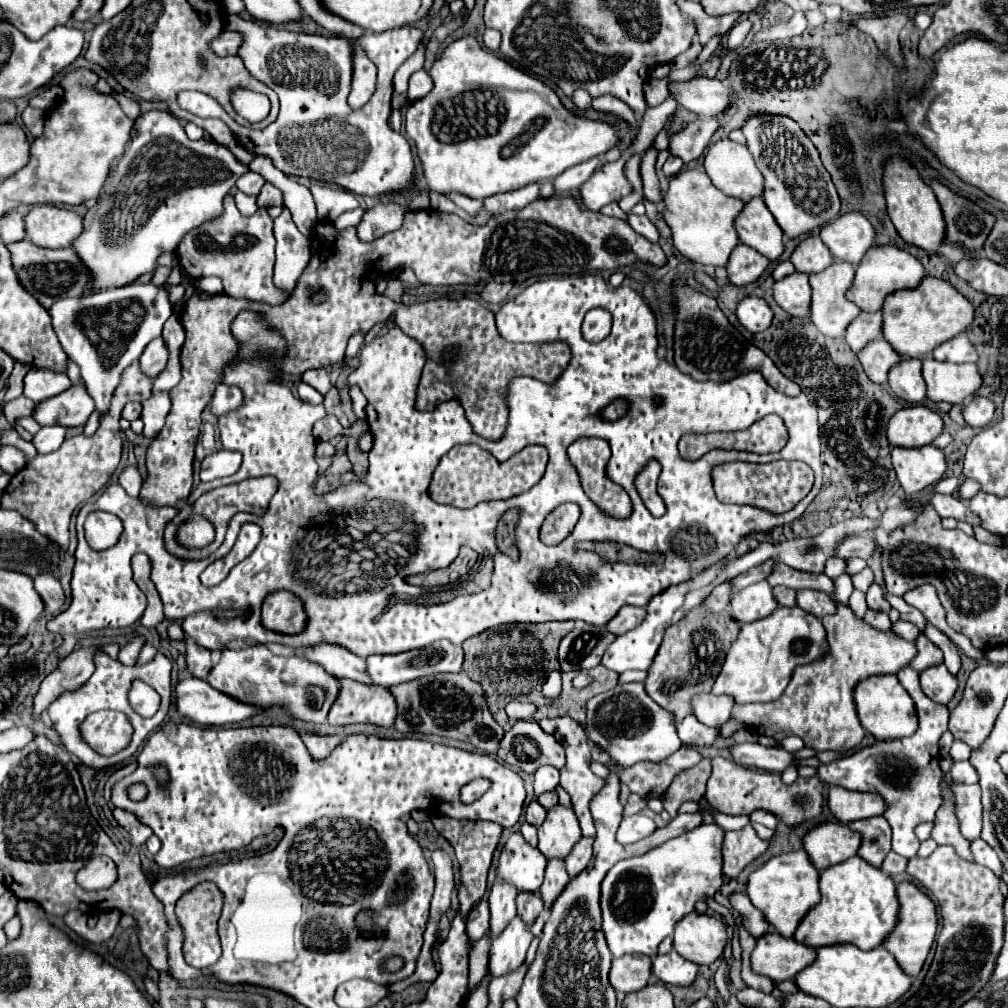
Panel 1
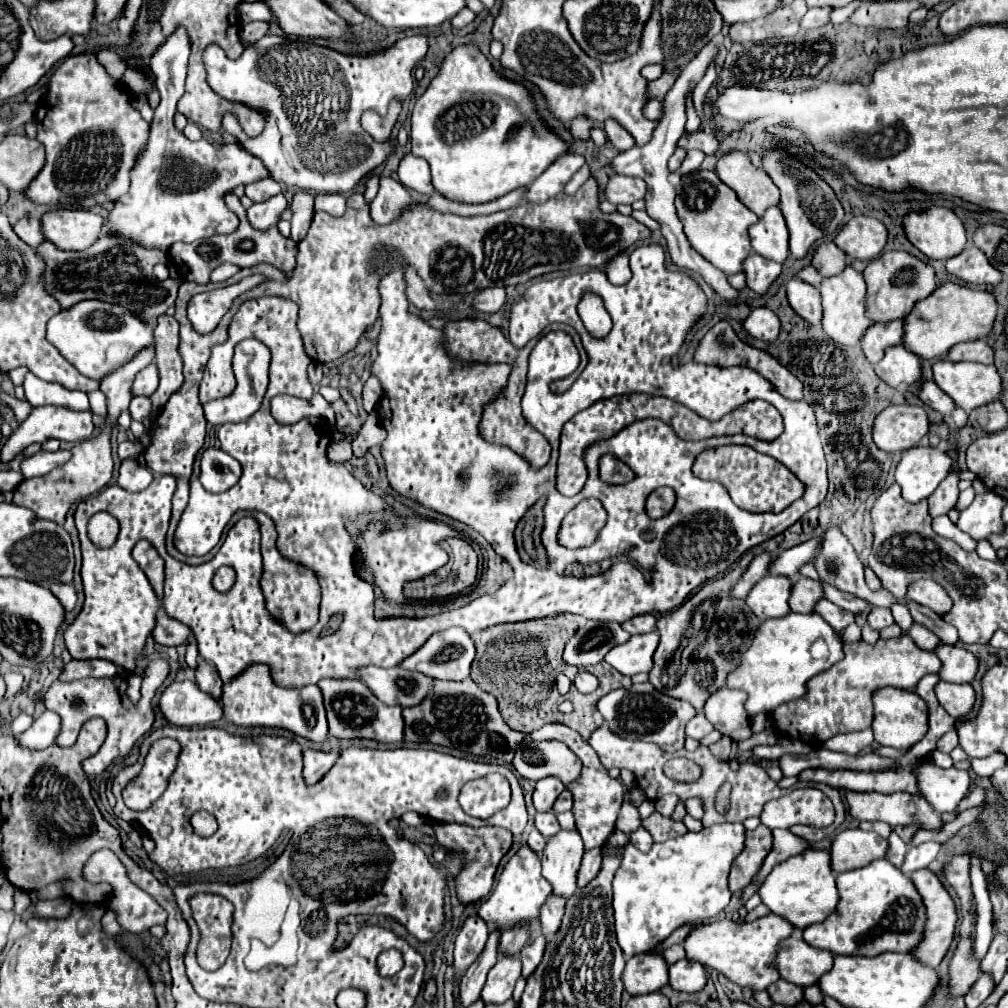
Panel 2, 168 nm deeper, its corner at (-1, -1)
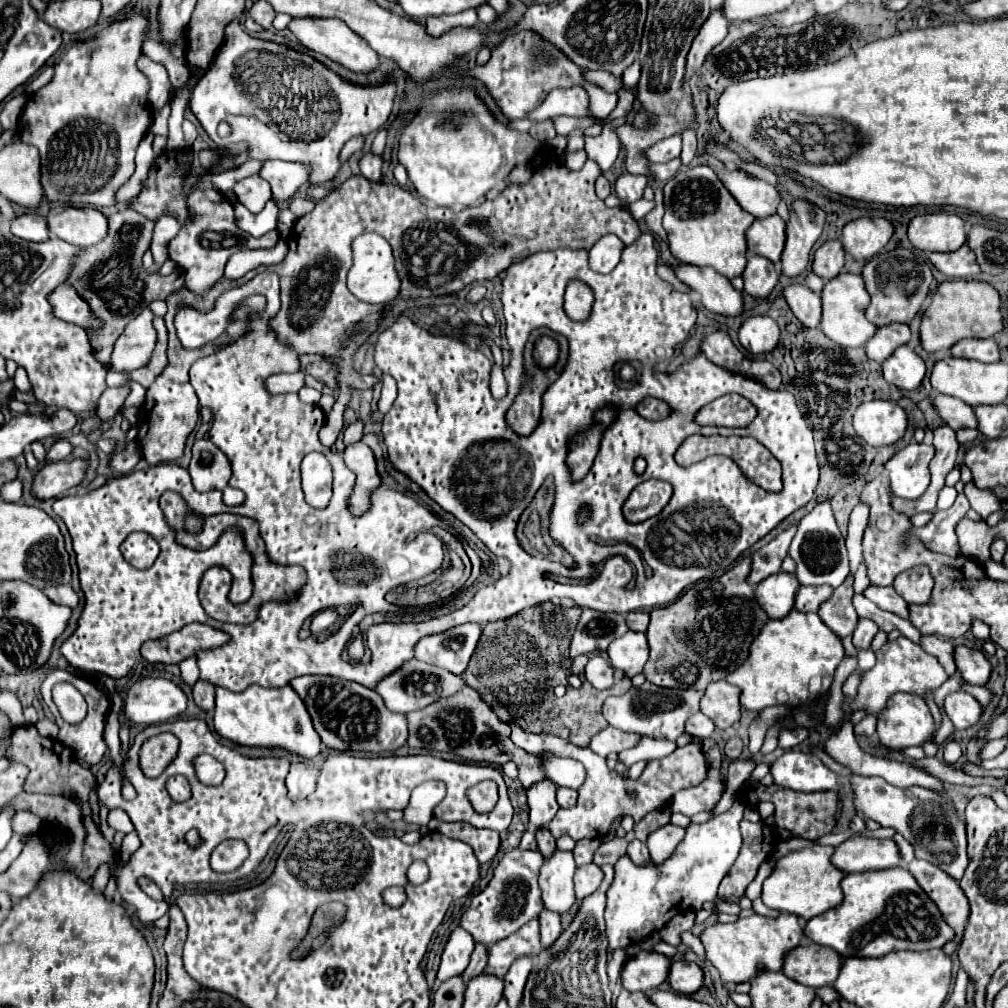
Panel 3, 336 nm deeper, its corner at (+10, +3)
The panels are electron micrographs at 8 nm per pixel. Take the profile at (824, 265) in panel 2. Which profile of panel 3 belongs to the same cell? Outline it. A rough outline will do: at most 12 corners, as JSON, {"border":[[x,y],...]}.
{"border":[[825,241],[813,255],[813,273],[833,279],[841,273],[841,241]]}

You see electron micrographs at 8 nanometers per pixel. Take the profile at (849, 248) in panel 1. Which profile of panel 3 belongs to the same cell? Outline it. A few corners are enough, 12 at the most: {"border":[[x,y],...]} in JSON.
{"border":[[881,217],[843,227],[843,249],[857,261],[877,255],[893,235]]}

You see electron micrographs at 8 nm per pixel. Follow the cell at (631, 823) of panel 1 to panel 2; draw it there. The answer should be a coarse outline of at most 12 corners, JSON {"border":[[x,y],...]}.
{"border":[[644,827],[630,835],[640,851],[648,853],[654,845]]}

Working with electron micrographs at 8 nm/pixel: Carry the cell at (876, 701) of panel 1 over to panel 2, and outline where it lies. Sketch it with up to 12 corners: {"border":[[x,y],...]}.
{"border":[[914,691],[874,695],[874,739],[910,749],[928,731]]}

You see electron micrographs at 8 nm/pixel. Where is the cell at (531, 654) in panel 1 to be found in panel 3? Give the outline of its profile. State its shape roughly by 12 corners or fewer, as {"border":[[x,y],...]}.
{"border":[[545,603],[487,623],[461,679],[501,721],[589,745],[615,671],[595,689],[561,663],[579,607]]}

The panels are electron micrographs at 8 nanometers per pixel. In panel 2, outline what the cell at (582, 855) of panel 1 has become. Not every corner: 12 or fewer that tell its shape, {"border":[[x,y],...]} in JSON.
{"border":[[600,849],[584,853],[578,887],[584,889],[600,871]]}

